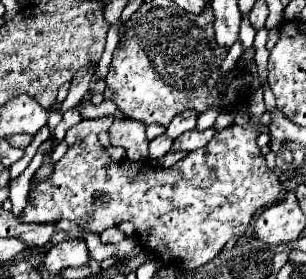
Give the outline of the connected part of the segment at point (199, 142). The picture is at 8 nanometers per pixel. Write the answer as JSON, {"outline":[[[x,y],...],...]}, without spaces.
{"outline":[[[206,128],[206,130],[190,130],[190,132],[186,132],[186,134],[182,134],[182,136],[178,136],[176,140],[174,140],[174,146],[172,146],[172,150],[186,150],[186,152],[192,152],[192,150],[196,150],[196,148],[200,148],[200,146],[206,146],[210,140],[212,140],[212,136],[214,136],[214,128]]]}

